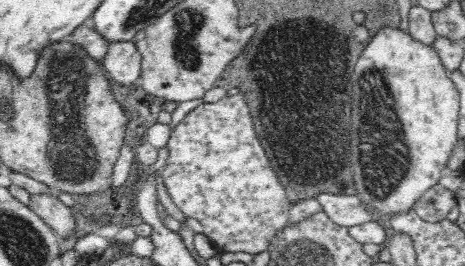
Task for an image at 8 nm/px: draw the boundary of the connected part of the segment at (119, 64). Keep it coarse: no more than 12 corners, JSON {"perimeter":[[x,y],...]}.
{"perimeter":[[130,41],[109,45],[102,66],[122,87],[138,81],[142,56]]}

